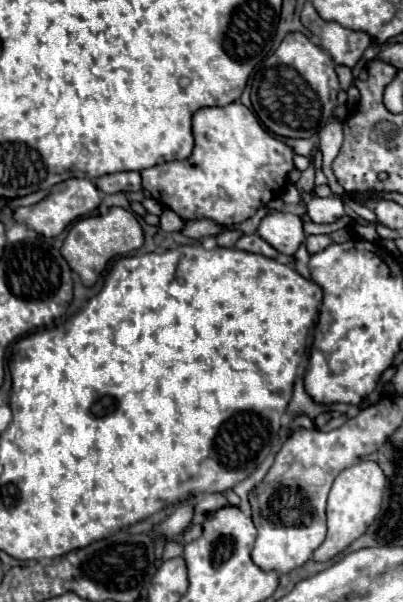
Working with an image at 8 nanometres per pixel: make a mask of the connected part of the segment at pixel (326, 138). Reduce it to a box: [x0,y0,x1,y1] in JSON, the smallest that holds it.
[320,120,342,194]

